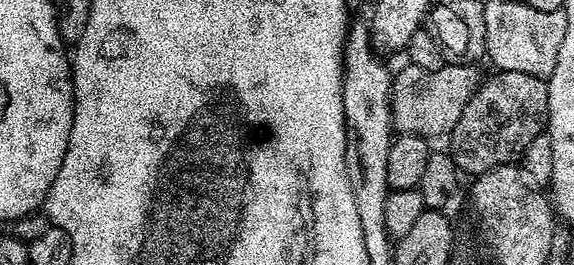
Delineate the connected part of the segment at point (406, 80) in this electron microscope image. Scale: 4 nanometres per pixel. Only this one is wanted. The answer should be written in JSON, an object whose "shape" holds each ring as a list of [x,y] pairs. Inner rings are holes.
{"shape":[[[406,62],[399,72],[392,76],[390,89],[390,113],[394,119],[395,129],[402,134],[416,134],[435,138],[443,133],[449,134],[460,122],[464,106],[482,83],[483,73],[478,73],[473,63],[446,62],[436,70],[424,70],[420,66]]]}

